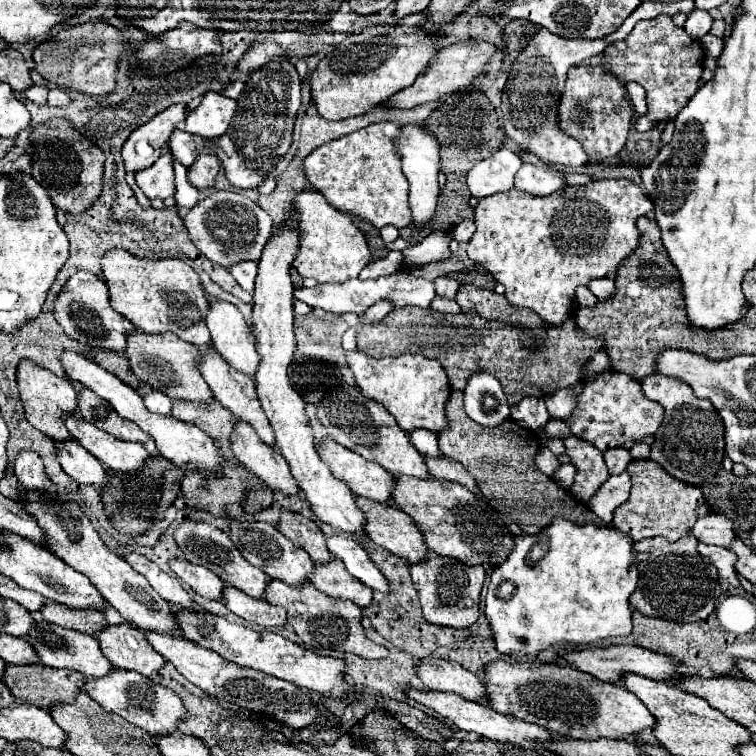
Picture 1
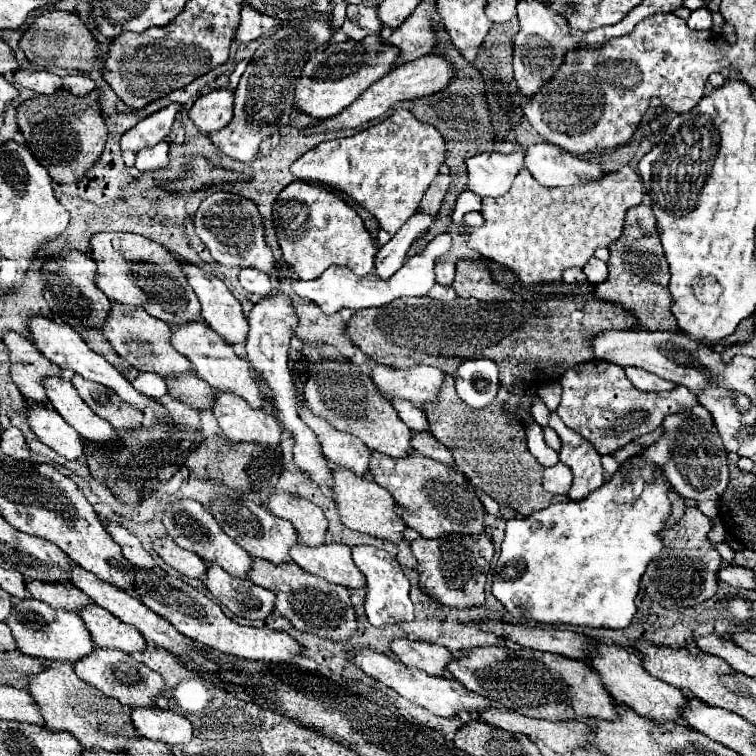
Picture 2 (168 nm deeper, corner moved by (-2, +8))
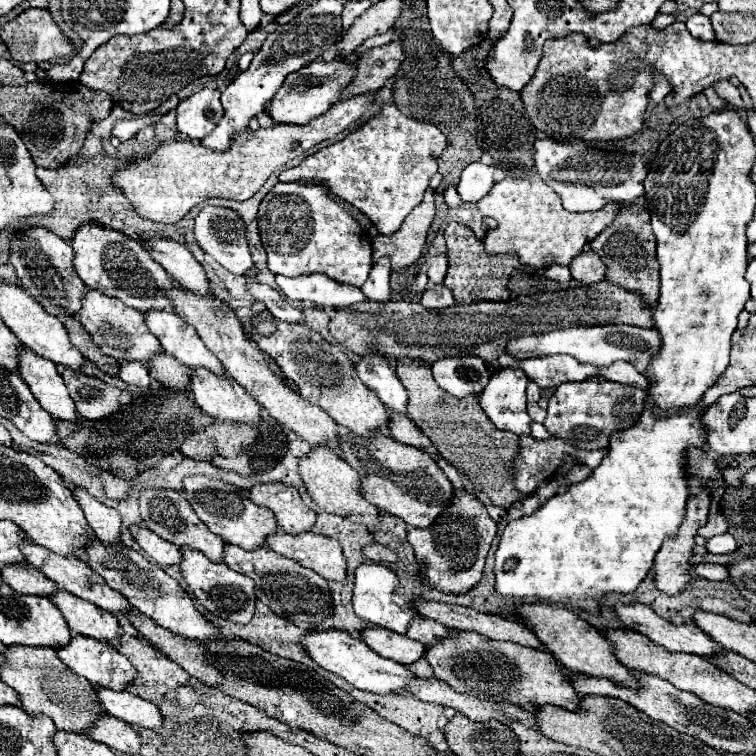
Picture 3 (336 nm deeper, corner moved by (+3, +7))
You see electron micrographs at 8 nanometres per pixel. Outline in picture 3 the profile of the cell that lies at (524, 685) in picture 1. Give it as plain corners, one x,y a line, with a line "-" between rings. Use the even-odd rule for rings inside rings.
460,632
458,638
444,638
436,646
430,646
424,658
434,668
436,678
484,702
506,702
522,708
552,704
566,710
580,710
582,696
572,688
564,666
544,650
524,648
514,642
492,642
476,632

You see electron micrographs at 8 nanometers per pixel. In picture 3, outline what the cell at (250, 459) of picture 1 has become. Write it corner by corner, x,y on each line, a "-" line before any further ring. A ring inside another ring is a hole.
196,368
190,376
196,404
214,420
252,426
262,422
262,408
234,378
214,376
206,368

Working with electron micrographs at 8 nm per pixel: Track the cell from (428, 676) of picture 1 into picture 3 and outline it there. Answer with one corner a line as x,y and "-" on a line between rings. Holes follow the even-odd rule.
366,628
362,632
362,640
380,656
406,664
406,666
418,662
426,652
424,644
420,644
404,634
388,632
386,628

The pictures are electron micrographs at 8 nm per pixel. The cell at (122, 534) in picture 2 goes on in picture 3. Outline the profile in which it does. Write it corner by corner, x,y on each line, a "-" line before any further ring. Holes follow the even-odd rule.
72,488
72,492
74,492
76,502
84,510
84,516
86,516
90,528
94,530
94,534
98,536
98,540
104,544
116,544
116,542
120,544
122,542
120,514
114,508
98,502
94,496
90,496
82,488

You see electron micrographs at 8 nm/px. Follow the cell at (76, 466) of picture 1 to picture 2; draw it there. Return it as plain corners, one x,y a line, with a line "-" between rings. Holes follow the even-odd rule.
27,403
27,423
37,439
57,451
61,457
83,457
83,441
79,433
69,423
65,423
57,411
41,403

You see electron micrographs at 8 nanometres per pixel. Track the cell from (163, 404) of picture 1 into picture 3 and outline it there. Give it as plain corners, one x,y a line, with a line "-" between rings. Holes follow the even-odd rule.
122,362
120,374
118,374
126,384
138,386
138,388
150,388
152,378
148,368
142,362

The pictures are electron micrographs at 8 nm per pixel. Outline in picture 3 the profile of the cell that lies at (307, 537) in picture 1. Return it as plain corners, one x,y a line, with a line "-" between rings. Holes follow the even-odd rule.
258,484
250,490
250,500
270,508
276,514
278,526
288,534
310,532
316,524
316,512
310,510
296,488
286,484

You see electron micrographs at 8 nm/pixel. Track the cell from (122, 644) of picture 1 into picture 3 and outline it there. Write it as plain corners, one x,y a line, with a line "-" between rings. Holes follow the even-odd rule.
58,590
52,594
52,602
66,618
70,630
74,630
80,636
90,636
100,642
118,642
120,640
120,624
116,616
110,612
104,612
102,608
96,608
94,604
80,600
78,596
72,596
66,590

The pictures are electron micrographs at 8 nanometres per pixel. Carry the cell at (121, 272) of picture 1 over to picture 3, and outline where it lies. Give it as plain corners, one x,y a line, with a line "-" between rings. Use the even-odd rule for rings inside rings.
82,224
72,238
72,248
76,252
74,268
88,288
100,290
110,298
118,298
126,306
142,314
150,310
174,310
172,300
168,300
166,296
168,288
174,288
172,278
160,264
152,260
152,256
144,250
138,240
132,240
100,224

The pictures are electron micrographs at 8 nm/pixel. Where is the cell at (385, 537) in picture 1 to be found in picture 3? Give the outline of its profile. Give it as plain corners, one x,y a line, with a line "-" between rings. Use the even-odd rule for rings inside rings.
312,448
308,456
300,458
300,476
308,488
308,494
312,500
326,512
348,518
354,524
366,526
370,532
376,532
380,528
380,514
378,508
368,504
364,496
360,496
360,480
358,472
350,468
338,454
334,454
328,448

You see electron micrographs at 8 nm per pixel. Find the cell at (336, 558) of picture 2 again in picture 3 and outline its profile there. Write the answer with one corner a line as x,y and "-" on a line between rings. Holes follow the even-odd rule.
278,530
272,534
266,542
274,552
296,560
304,568
314,570
326,580
346,580
346,560
342,554
342,548
336,540
314,534
314,532
304,532
298,536
286,534

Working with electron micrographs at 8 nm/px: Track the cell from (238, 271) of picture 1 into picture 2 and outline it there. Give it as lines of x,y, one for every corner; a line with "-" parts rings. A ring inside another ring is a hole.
249,267
239,271
239,283
247,293
255,293
261,299
269,297
275,291
269,275
265,275
263,271
257,271
257,269
249,269

